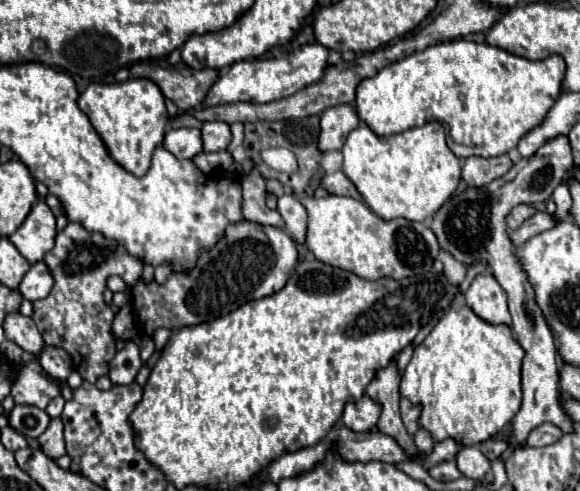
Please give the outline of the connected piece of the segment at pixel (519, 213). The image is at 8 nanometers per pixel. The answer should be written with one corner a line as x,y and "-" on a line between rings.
516,205
516,207
506,215
506,225
508,225
508,229
520,227
520,223
524,223
524,219
532,217
534,213
536,213
536,211
534,211
532,207
528,207
528,205

